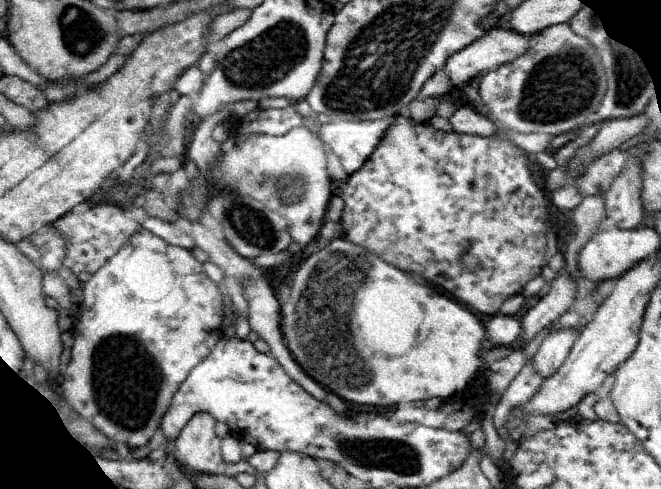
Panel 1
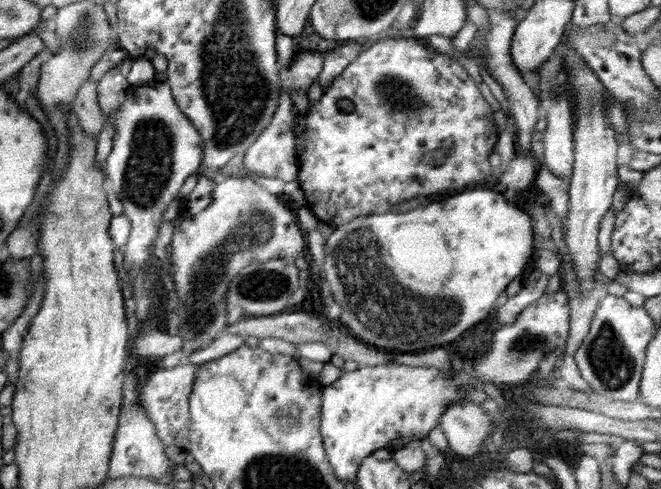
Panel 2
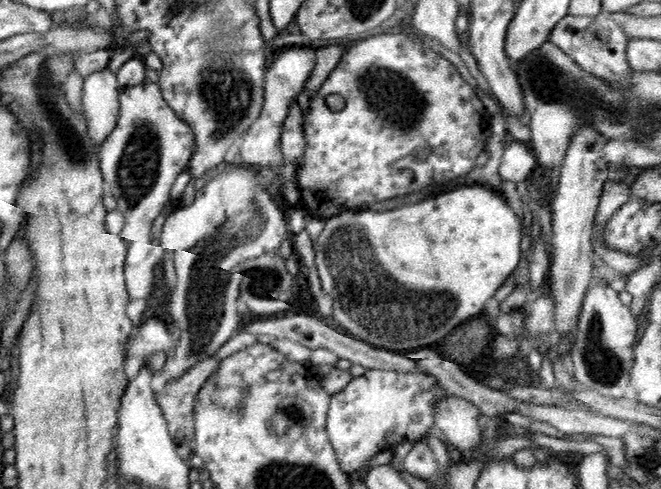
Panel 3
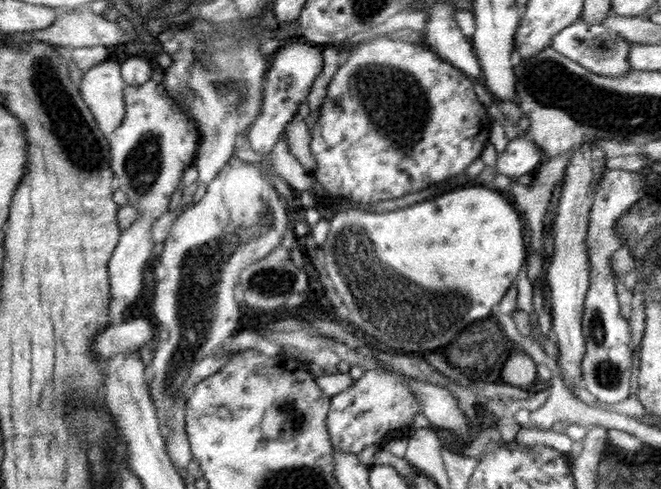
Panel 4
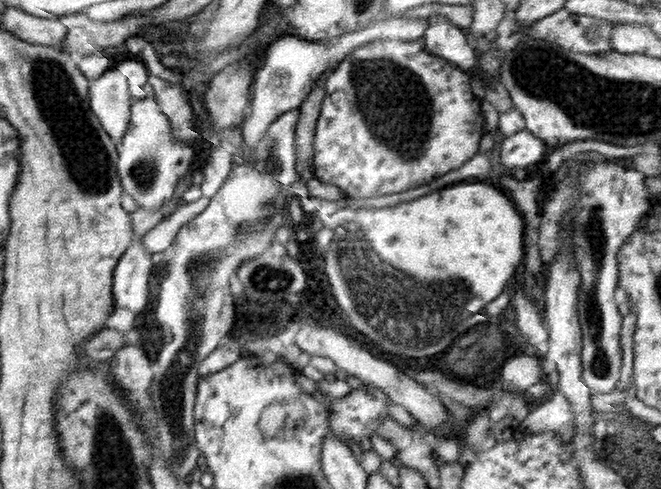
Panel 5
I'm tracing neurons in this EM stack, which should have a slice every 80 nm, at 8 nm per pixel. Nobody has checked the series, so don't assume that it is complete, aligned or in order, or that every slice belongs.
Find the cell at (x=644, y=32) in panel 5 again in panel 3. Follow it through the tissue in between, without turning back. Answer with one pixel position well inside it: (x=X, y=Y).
(x=643, y=55)

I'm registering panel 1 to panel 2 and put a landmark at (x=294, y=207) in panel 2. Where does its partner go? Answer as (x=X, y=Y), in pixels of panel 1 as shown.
(x=332, y=192)

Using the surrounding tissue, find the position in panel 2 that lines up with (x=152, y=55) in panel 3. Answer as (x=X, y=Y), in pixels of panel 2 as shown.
(x=160, y=57)

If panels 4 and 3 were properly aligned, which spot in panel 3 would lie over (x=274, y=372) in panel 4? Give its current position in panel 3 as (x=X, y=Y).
(x=276, y=370)

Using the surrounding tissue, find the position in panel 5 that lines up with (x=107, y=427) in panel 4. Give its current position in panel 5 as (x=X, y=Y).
(x=111, y=428)

